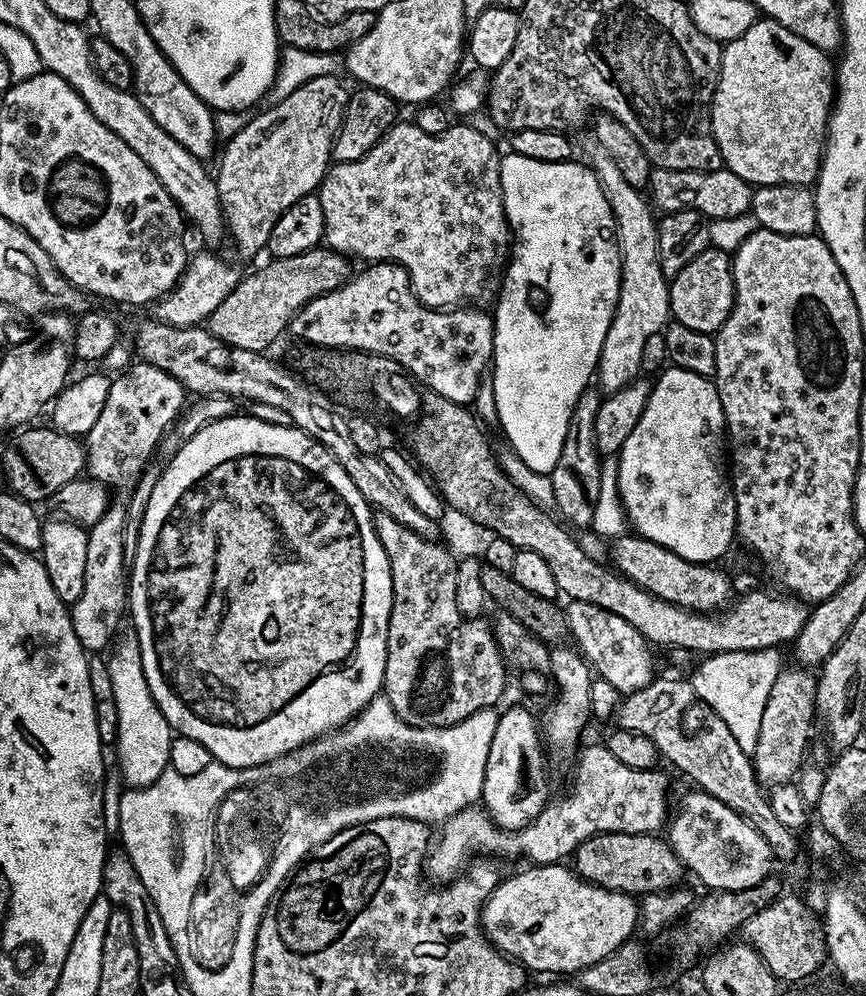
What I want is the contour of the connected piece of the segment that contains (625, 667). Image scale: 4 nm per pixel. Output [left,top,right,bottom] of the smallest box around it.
[563,600,654,694]

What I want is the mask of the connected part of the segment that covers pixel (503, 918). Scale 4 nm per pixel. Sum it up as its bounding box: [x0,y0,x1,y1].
[480,863,638,974]

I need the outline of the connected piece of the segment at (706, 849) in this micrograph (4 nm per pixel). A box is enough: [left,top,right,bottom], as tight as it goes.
[666,790,774,890]

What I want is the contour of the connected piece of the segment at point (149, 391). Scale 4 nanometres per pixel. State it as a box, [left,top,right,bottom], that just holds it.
[86,362,186,490]

